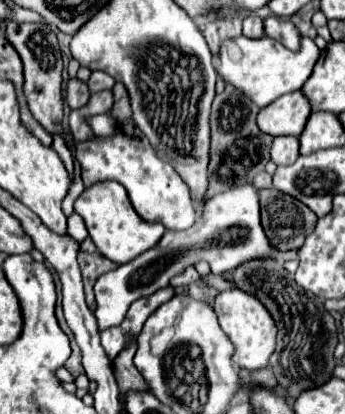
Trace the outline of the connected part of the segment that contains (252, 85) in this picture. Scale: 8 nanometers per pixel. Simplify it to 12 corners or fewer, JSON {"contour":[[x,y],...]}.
{"contour":[[268,36],[220,44],[218,74],[264,108],[300,90],[320,56]]}

